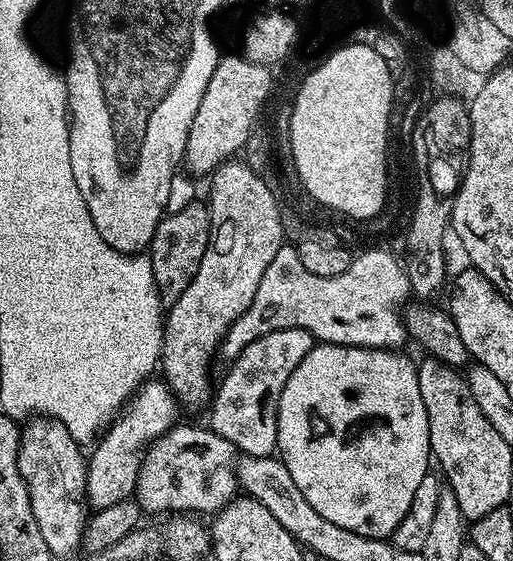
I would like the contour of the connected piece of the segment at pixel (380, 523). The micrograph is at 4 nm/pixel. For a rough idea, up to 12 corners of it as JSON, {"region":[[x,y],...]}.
{"region":[[320,342],[278,454],[333,525],[390,540],[433,463],[398,350]]}

